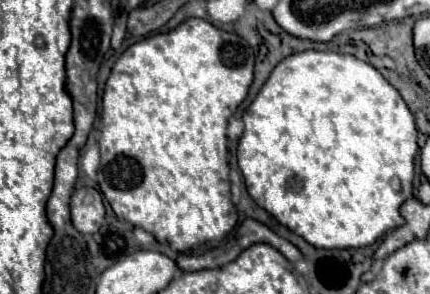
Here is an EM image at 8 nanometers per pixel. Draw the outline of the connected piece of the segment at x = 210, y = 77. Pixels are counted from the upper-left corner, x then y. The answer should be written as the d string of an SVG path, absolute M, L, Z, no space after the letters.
M189 18L177 30L167 34L157 34L147 40L141 40L129 46L121 58L115 62L111 76L107 78L105 92L103 92L103 114L101 114L101 166L99 166L99 188L107 202L111 204L113 212L131 222L133 226L141 226L143 230L151 232L159 242L167 240L169 248L175 252L185 253L203 244L203 242L221 241L238 224L238 215L231 202L231 182L229 182L229 164L227 164L227 120L245 100L249 86L253 82L253 62L255 54L253 48L239 36L223 32L215 28L211 22L201 18Z

